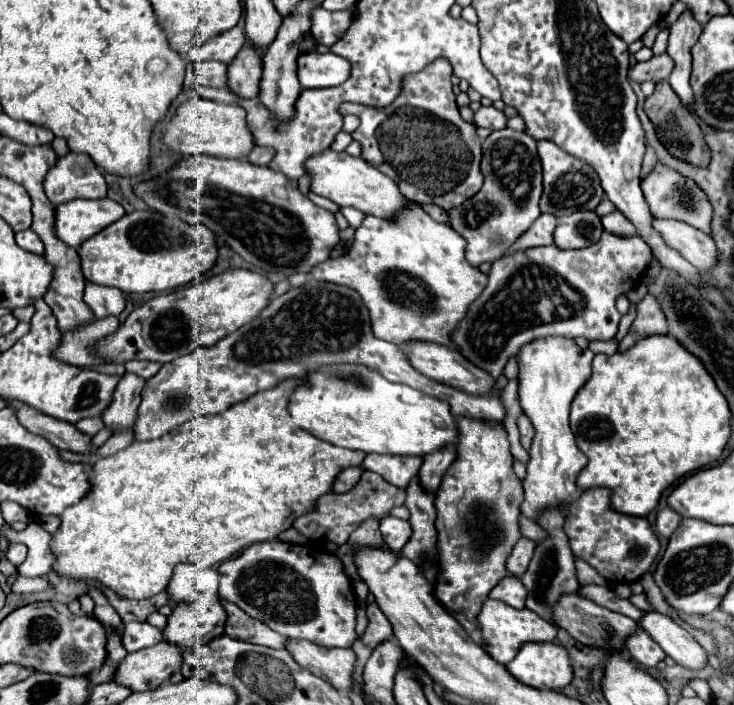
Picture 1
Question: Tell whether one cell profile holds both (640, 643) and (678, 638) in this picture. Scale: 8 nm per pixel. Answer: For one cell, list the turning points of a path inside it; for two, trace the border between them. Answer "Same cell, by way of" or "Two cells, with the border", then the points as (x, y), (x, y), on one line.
Two cells, with the border (639, 628), (646, 631), (660, 645), (667, 656)

